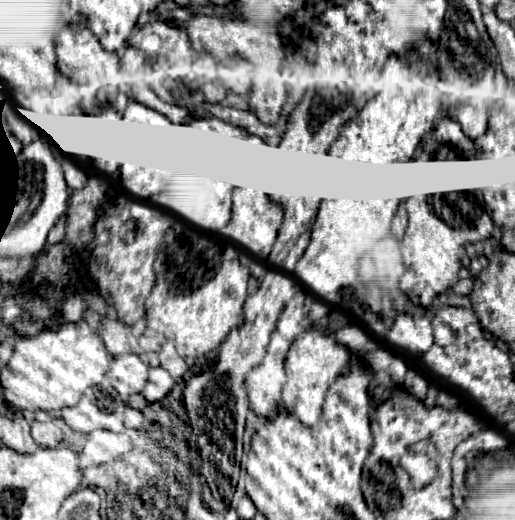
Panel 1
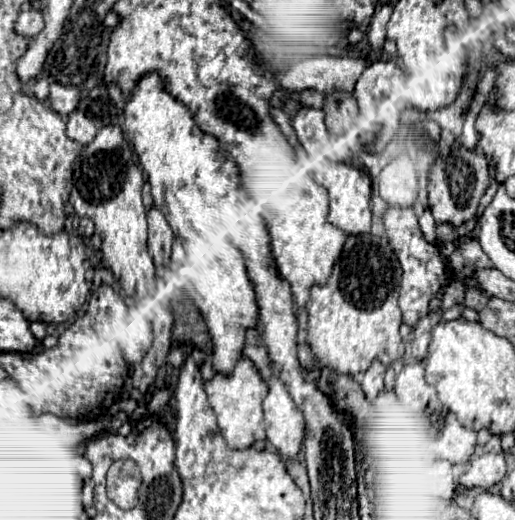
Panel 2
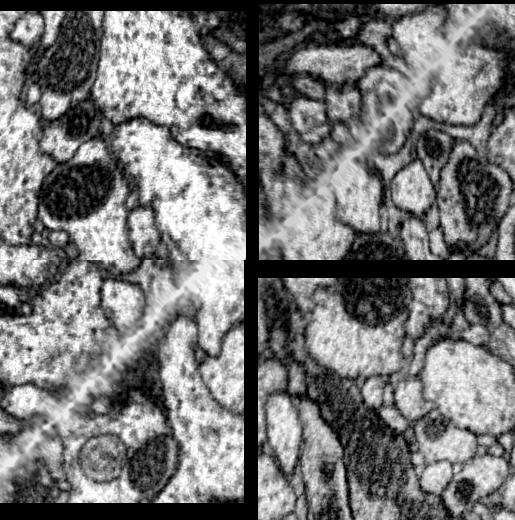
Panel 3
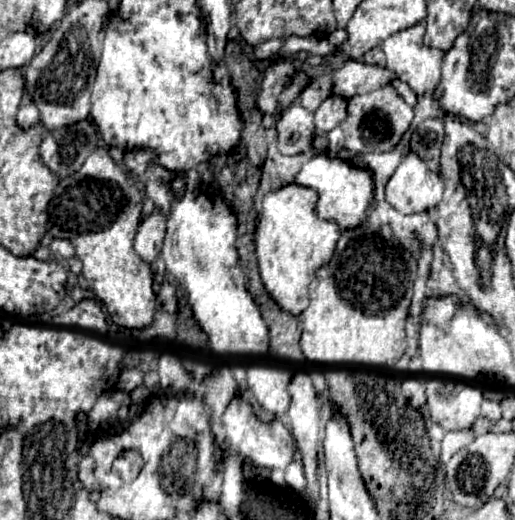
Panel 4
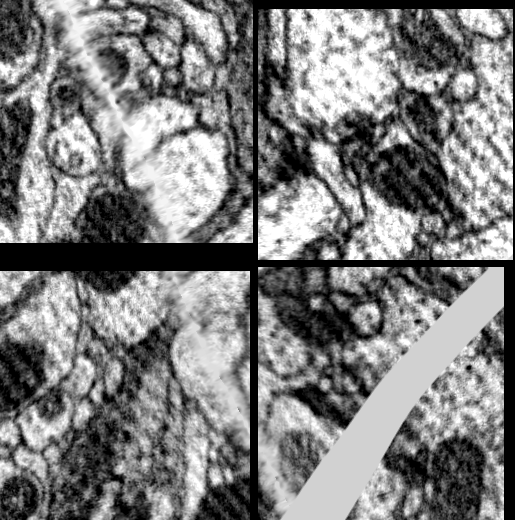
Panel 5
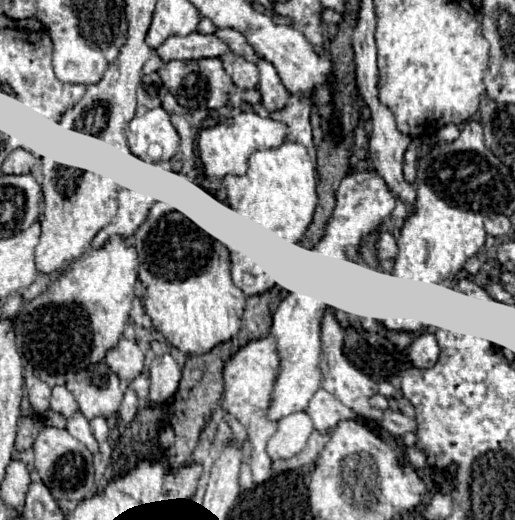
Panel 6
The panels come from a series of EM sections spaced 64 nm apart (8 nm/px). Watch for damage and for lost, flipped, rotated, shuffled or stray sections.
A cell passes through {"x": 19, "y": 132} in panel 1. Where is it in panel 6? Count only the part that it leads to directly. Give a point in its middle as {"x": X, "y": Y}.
{"x": 20, "y": 163}

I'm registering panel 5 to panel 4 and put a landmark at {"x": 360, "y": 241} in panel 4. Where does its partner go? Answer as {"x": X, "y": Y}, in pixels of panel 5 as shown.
{"x": 122, "y": 204}

